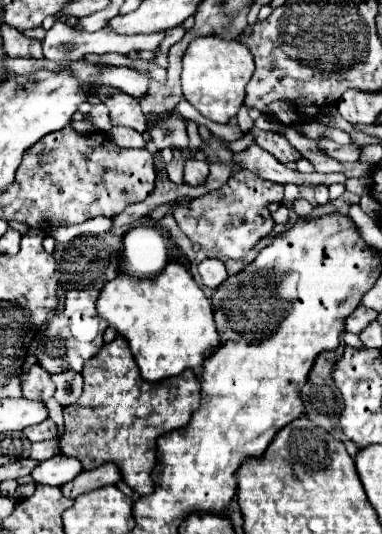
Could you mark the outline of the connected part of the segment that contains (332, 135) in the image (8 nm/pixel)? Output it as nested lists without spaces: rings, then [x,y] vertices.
[[[326,126],[326,130],[324,130],[324,134],[322,134],[322,136],[330,138],[330,140],[334,140],[334,142],[338,142],[338,144],[352,144],[350,136],[348,136],[346,132],[338,130],[338,128],[330,128],[330,126]]]

